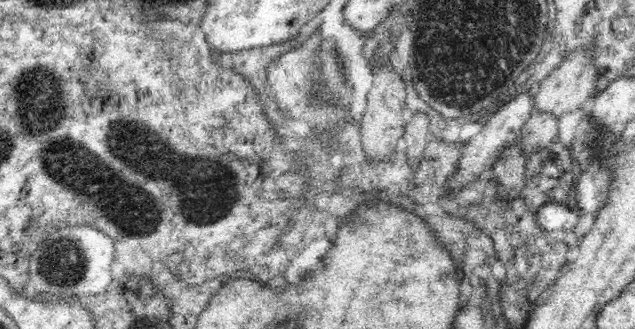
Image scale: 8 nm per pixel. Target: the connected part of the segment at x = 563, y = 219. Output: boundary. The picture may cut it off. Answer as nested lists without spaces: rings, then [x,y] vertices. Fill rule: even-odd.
[[[546,203],[537,209],[536,224],[552,233],[556,238],[573,232],[578,223],[576,208],[571,209],[565,203]]]

